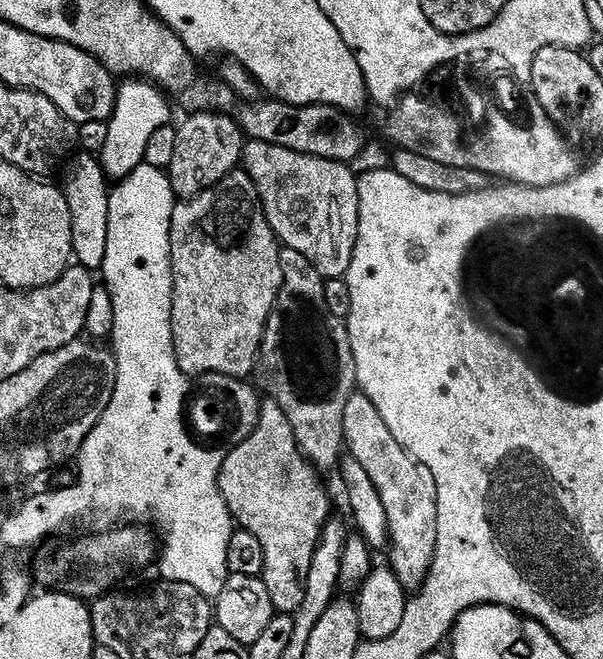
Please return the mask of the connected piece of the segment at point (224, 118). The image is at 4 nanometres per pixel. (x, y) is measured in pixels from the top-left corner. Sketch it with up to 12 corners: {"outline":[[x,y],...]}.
{"outline":[[198,112],[176,136],[170,179],[191,198],[237,171],[245,133]]}

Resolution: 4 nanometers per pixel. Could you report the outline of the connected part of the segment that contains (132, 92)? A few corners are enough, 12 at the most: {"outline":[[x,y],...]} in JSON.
{"outline":[[155,83],[119,85],[98,152],[119,182],[145,163],[172,116]]}

